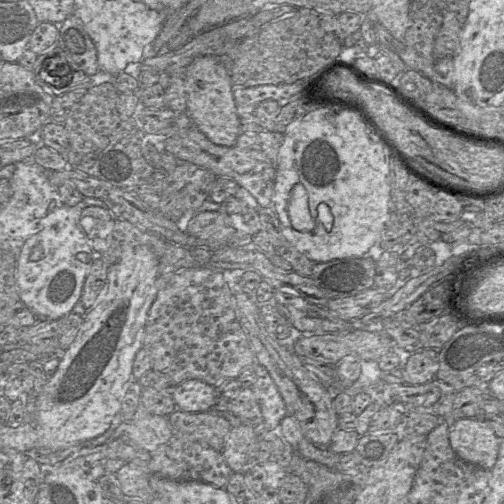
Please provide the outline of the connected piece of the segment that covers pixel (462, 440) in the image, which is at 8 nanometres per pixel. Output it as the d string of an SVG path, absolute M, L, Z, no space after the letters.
M460 418L448 428L456 456L475 466L491 470L497 460L499 444L493 430L476 418Z

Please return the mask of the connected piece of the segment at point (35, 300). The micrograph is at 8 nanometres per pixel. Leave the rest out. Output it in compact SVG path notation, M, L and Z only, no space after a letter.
M83 201L75 206L60 206L54 209L44 220L42 228L28 237L20 249L16 260L16 285L24 304L40 319L54 320L70 312L80 301L85 279L90 271L97 253L90 246L90 240L84 232L85 221L94 218L83 218L82 210L88 205Z

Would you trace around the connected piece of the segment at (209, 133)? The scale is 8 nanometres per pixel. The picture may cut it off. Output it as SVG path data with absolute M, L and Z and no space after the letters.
M210 55L195 58L188 66L184 80L188 97L186 113L194 126L213 143L225 147L234 146L241 133L240 117L235 105L235 87L224 59Z

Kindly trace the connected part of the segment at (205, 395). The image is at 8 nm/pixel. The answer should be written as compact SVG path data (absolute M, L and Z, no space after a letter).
M188 379L176 385L172 394L176 408L187 413L211 410L215 398L215 386L198 379Z

